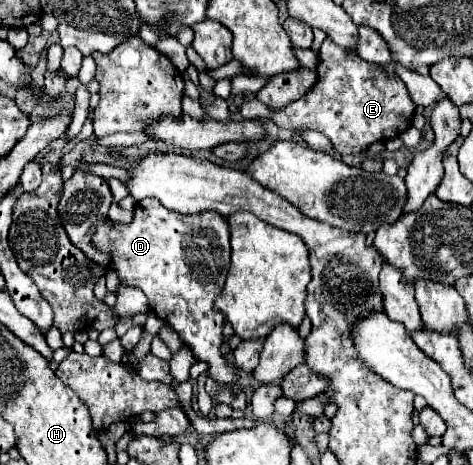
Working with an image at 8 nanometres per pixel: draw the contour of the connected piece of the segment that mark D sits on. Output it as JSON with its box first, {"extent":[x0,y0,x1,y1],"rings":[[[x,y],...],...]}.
{"extent":[92,198,236,384],"rings":[[[146,198],[136,204],[130,224],[102,220],[96,226],[92,244],[110,256],[120,282],[138,286],[148,296],[150,310],[178,332],[198,360],[210,364],[208,374],[216,382],[230,384],[236,380],[236,374],[220,354],[224,314],[214,308],[214,298],[222,290],[230,268],[230,228],[224,216],[218,212],[186,216]]]}

